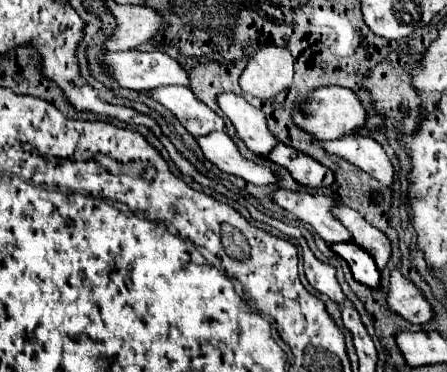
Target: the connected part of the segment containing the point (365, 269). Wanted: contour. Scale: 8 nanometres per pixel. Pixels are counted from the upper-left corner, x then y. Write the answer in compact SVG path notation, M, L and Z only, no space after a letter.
M341 242L341 244L333 244L331 246L341 258L347 260L351 272L353 272L353 278L369 288L379 288L381 286L381 276L379 276L379 270L375 266L375 260L365 252L365 250L359 250L359 246L351 244L351 242Z

